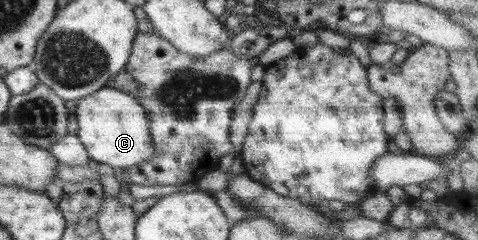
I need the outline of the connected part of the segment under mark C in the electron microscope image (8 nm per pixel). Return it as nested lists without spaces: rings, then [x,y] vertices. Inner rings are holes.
[[[105,85],[93,95],[79,100],[76,135],[87,149],[91,160],[111,166],[113,169],[129,169],[149,162],[157,156],[149,131],[149,115],[133,94]]]

